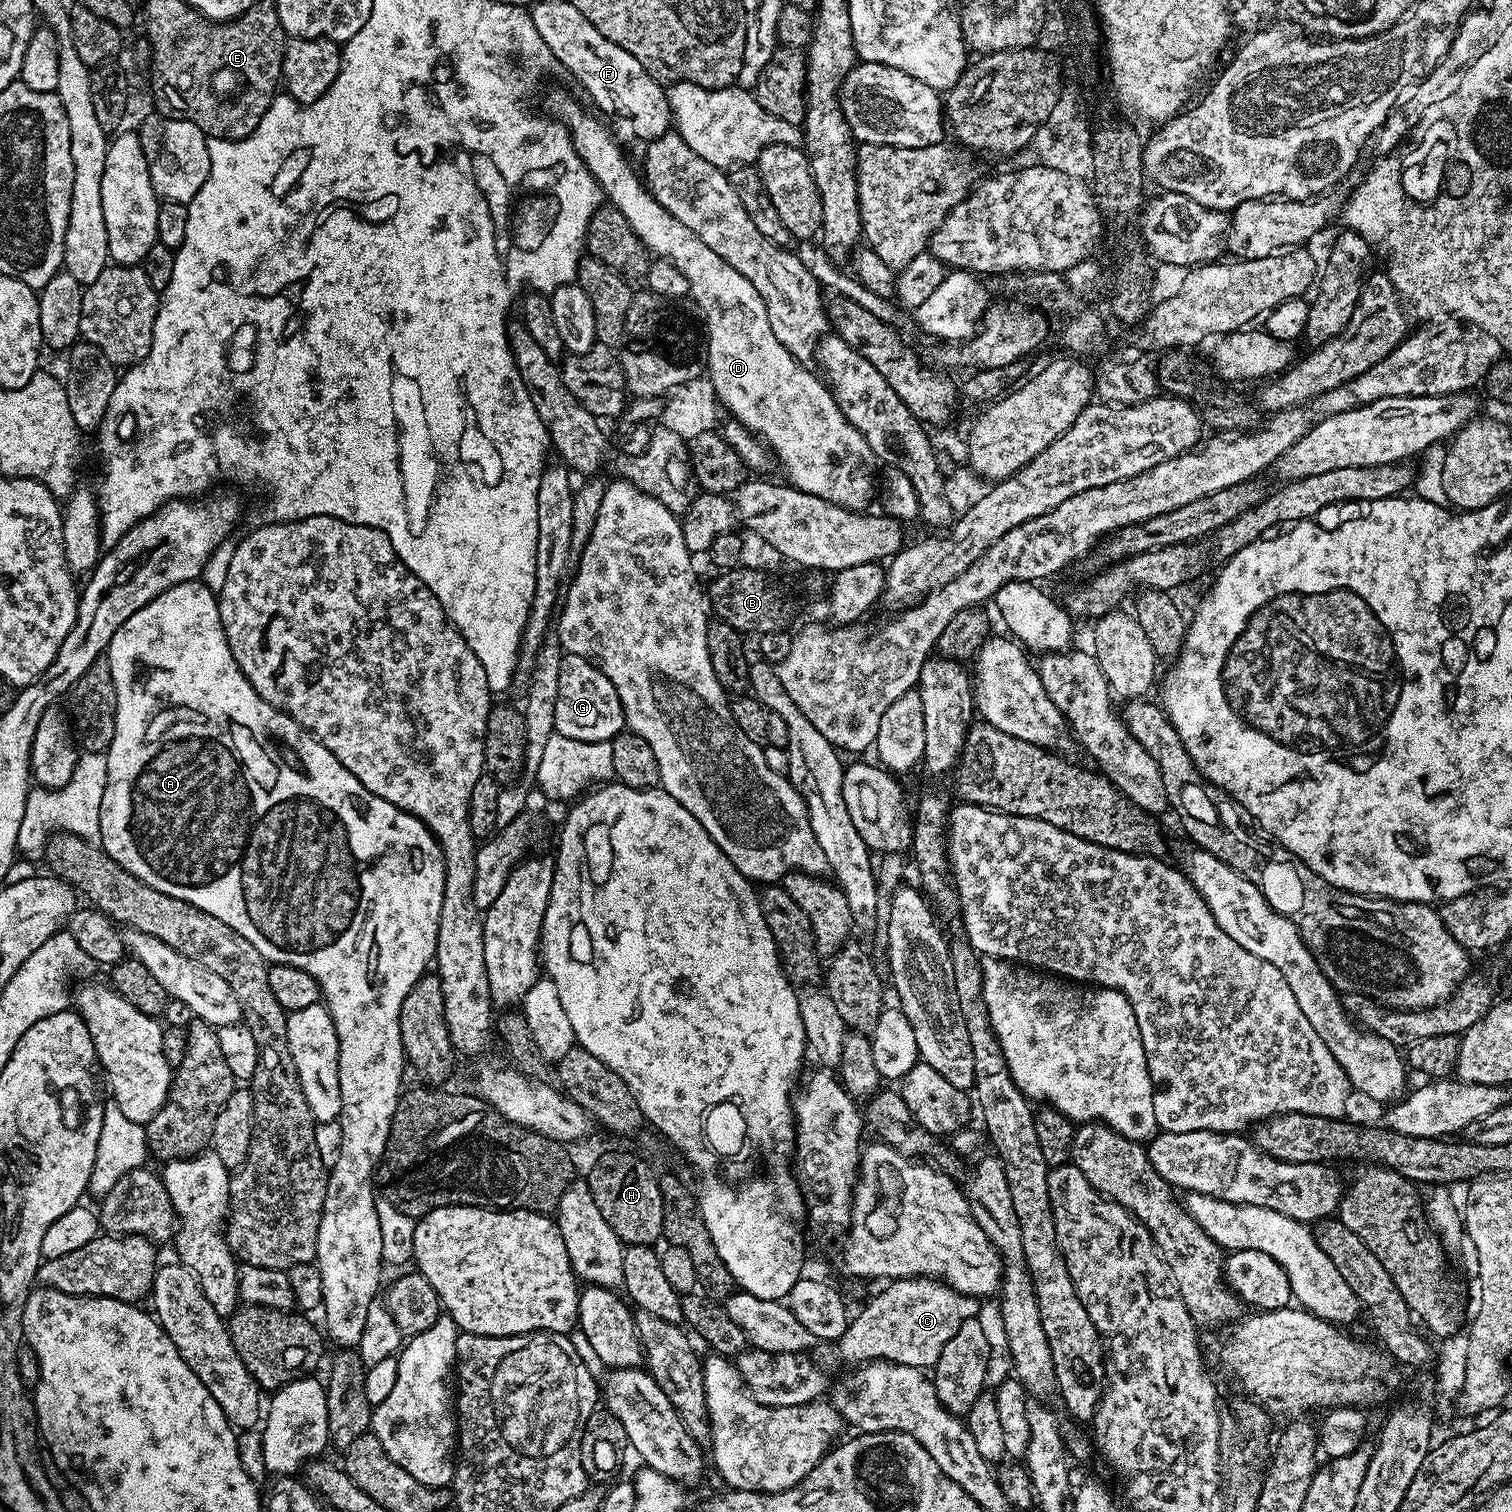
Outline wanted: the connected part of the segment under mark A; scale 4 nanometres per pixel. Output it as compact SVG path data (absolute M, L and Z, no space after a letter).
M203 582L179 584L162 594L158 594L158 598L154 598L146 606L142 606L142 610L130 614L130 618L126 618L126 622L122 622L122 626L114 634L111 642L109 642L106 659L110 666L110 674L113 675L114 690L117 691L117 712L116 721L114 722L114 738L106 751L108 777L106 778L106 790L102 794L102 806L100 807L99 843L104 851L116 859L118 866L122 866L130 874L134 874L134 878L146 882L146 886L154 886L154 890L158 890L162 894L170 894L170 898L182 898L182 902L190 902L190 906L198 906L198 910L202 910L206 914L214 914L214 918L219 918L221 922L226 922L226 926L230 926L230 930L242 934L242 938L246 938L246 942L250 942L250 946L254 946L254 950L258 950L258 954L262 954L262 958L269 965L289 964L290 966L298 966L298 970L306 970L306 974L310 974L310 978L314 978L320 983L320 994L323 1003L326 1005L329 1014L332 1015L332 1021L338 1034L338 1046L340 1047L338 1086L342 1094L339 1119L342 1128L342 1148L337 1162L335 1162L326 1176L328 1189L324 1199L324 1213L318 1228L318 1242L316 1243L316 1259L314 1263L322 1274L322 1292L324 1294L322 1313L324 1312L325 1324L323 1324L323 1327L326 1329L327 1339L331 1343L333 1340L336 1343L334 1345L339 1346L341 1349L352 1348L359 1345L360 1341L363 1340L364 1331L366 1330L366 1318L369 1312L371 1312L373 1304L377 1303L378 1300L376 1291L380 1288L380 1268L382 1269L384 1259L382 1258L382 1230L378 1227L378 1210L376 1209L378 1196L374 1191L374 1177L377 1175L380 1161L384 1158L384 1152L390 1146L392 1119L396 1113L396 1107L400 1105L402 1095L400 1083L404 1080L404 1068L406 1072L404 1047L402 1046L402 1034L400 1033L400 1011L406 1002L406 998L411 994L412 987L420 981L421 976L429 971L436 955L438 922L440 921L442 898L444 897L444 853L440 845L436 843L435 836L432 835L430 829L420 819L412 816L409 812L404 812L400 808L395 808L390 802L386 802L382 798L378 798L370 790L366 790L366 786L362 786L362 782L358 782L358 778L354 778L354 774L350 774L350 770L346 770L346 766L342 766L342 762L338 762L338 758L334 758L334 754L330 754L330 750L326 750L326 746L322 746L320 740L317 740L312 733L305 730L301 724L294 722L294 718L290 718L286 713L280 712L274 706L270 706L270 702L263 700L258 694L258 690L254 690L254 686L250 686L246 674L242 674L238 662L234 662L234 654L226 642L226 634L220 621L220 601L217 593L211 592L207 584Z

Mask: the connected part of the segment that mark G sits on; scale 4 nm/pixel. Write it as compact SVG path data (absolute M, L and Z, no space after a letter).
M564 656L562 670L558 670L558 700L554 702L554 726L556 734L588 743L606 743L619 732L625 731L624 707L618 698L618 690L614 690L614 682L610 682L610 678L606 678L606 674L602 674L602 670L598 670L585 656Z

